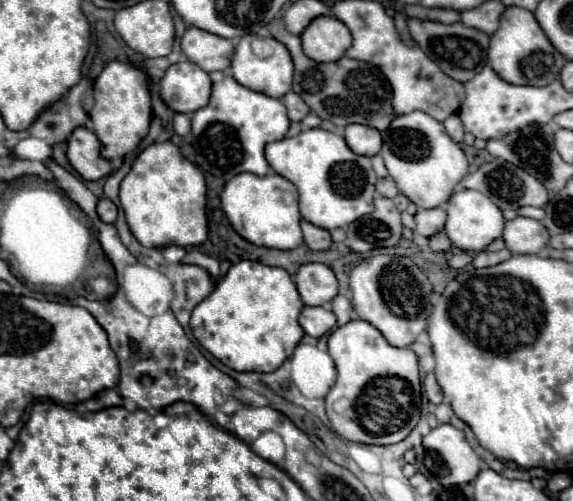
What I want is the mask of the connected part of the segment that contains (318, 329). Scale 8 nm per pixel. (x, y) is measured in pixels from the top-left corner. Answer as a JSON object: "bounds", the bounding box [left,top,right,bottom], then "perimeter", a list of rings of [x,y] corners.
{"bounds":[300,307,336,337],"perimeter":[[[304,307],[300,313],[300,325],[310,337],[322,337],[336,327],[336,317],[328,307]]]}

